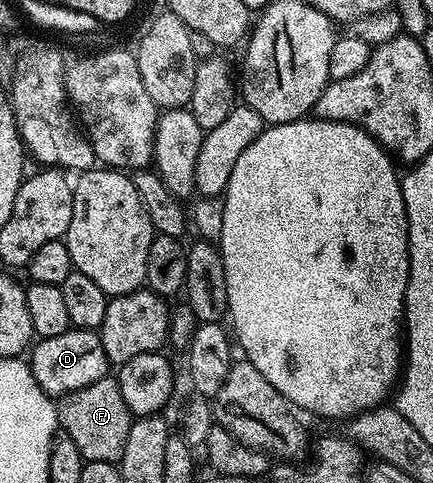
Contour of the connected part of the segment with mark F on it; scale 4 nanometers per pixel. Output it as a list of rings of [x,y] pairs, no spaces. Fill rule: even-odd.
[[[115,377],[93,381],[93,385],[85,385],[85,389],[70,391],[57,403],[57,423],[62,434],[73,437],[73,445],[77,445],[81,457],[89,463],[118,464],[125,453],[132,422],[132,413],[125,405],[125,397],[121,397]]]

